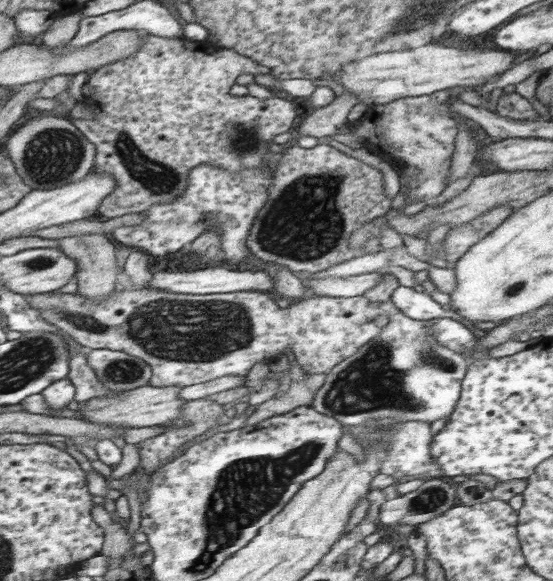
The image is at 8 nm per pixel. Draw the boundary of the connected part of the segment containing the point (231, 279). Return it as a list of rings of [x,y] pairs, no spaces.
[[[207,268],[197,272],[158,272],[148,288],[177,294],[226,294],[245,291],[266,293],[275,288],[275,279],[269,275],[269,272],[261,269],[243,270],[247,272],[235,272],[225,268]]]

